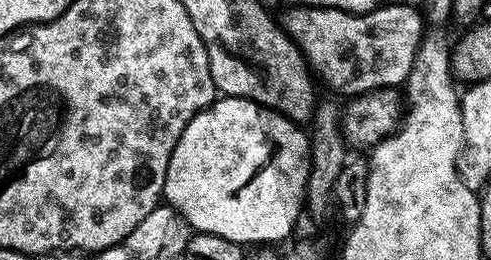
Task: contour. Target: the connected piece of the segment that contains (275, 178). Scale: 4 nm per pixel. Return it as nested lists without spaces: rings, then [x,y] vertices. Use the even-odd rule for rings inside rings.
[[[226,96],[216,97],[211,105],[205,107],[181,132],[181,140],[177,140],[177,148],[173,148],[173,156],[169,156],[169,168],[165,172],[165,184],[163,185],[163,198],[166,205],[172,206],[178,214],[187,221],[192,231],[201,234],[212,234],[213,236],[225,236],[225,240],[233,240],[240,244],[255,242],[251,244],[275,244],[282,238],[292,237],[291,229],[299,218],[299,213],[304,213],[305,199],[307,197],[307,181],[311,171],[311,140],[308,131],[300,123],[292,122],[283,114],[275,110],[265,108],[248,98],[228,98]]]

